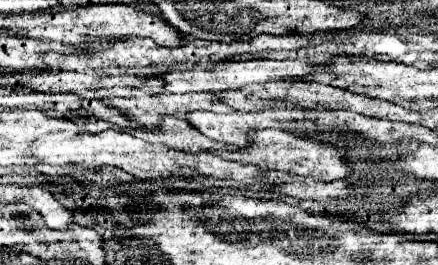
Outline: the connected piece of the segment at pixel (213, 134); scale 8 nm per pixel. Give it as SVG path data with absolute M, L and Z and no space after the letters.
M274 108L274 110L262 110L262 112L230 112L230 114L214 114L214 112L192 112L186 116L186 120L198 128L202 134L206 134L212 140L220 140L234 146L246 146L248 132L250 130L264 130L264 128L296 128L296 122L302 122L306 126L306 118L288 118L290 108Z

